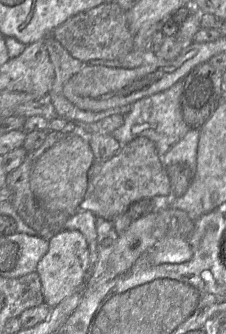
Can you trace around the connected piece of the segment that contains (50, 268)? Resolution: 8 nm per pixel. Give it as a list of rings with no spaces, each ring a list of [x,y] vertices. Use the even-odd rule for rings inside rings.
[[[62,230],[49,240],[49,249],[37,264],[36,272],[42,284],[44,303],[51,308],[76,291],[81,291],[90,273],[89,246],[78,230]]]

